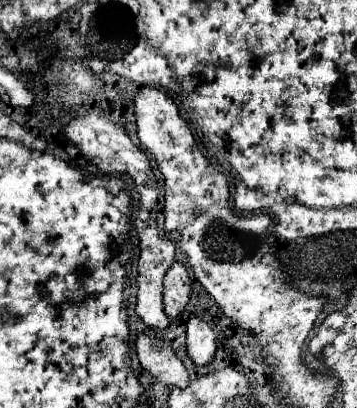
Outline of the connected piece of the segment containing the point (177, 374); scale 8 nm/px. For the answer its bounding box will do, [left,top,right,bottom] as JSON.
[136,333,190,387]

